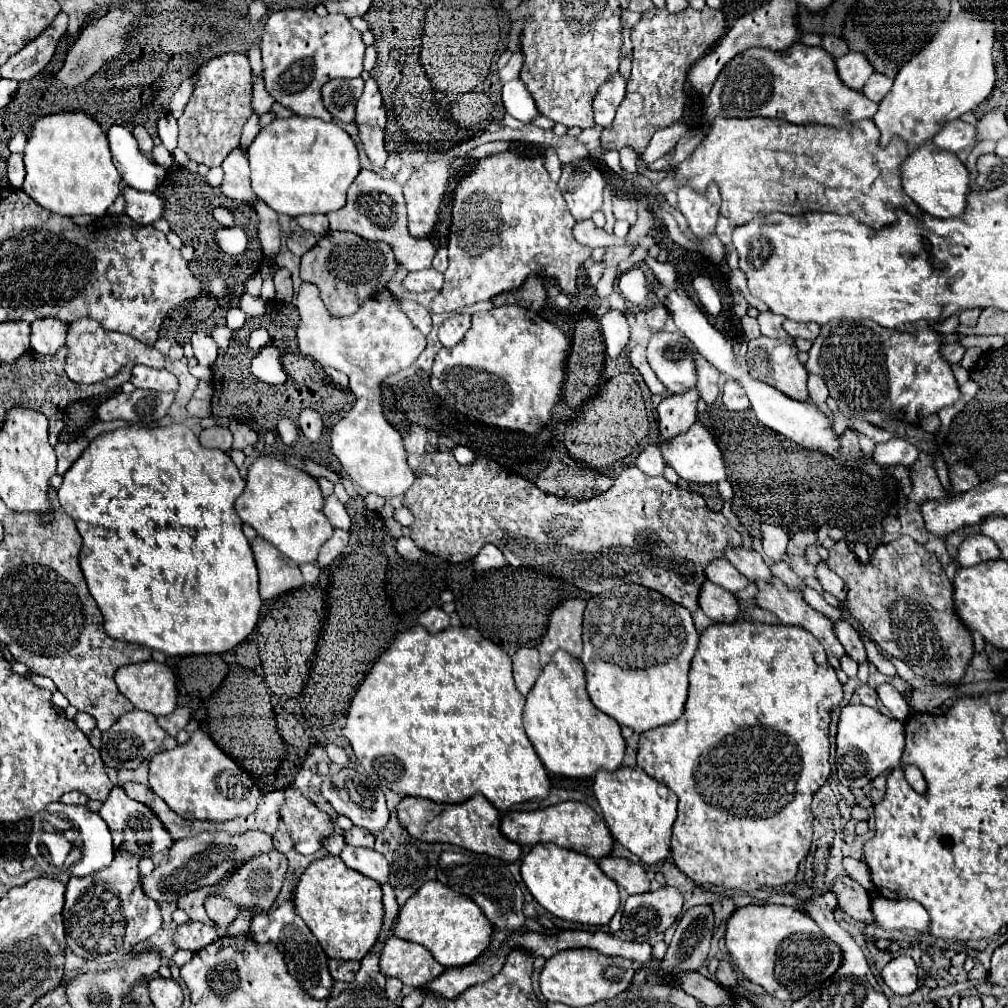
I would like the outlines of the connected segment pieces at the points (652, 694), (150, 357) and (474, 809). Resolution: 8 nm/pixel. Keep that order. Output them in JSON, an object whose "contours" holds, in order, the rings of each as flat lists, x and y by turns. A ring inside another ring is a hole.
{"contours":[[[637,583,619,585,591,597,583,619,581,663,593,705,637,733,673,723,685,711,687,673,697,643,699,633,695,631,691,613],[639,647,649,667,633,665,631,659]],[[79,319,69,325,67,347,69,347,69,355,67,355,65,373,75,383,89,385,89,383,103,381,107,377,113,377,127,363,133,363,133,365,141,363,141,365,149,365,155,369,165,367,165,357,155,347,147,347,141,341,137,341,135,337,129,337,125,333,107,331,97,321,91,321,91,319]],[[473,795,471,799,463,803,435,803,429,799,421,799,421,815,413,813,413,807,417,805,417,797,405,797,397,805,397,817,403,829,407,829,413,837,427,843,449,843,457,845,469,851,485,853,491,857,499,857,503,861,513,863,521,855,521,845,507,841,499,833,499,811,483,797]]]}

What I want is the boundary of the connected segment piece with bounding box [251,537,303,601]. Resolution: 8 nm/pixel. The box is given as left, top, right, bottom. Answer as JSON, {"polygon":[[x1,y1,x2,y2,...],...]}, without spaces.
{"polygon":[[257,537,251,543,251,549,255,553,259,571,259,593,263,601,299,589,303,585,301,569,293,561,285,559,275,547,271,547,271,543]]}

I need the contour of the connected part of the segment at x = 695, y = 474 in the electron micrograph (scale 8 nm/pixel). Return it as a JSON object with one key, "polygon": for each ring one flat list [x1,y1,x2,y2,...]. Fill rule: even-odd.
{"polygon":[[695,423,681,437,661,447,665,461,685,481,719,483,727,477,723,453,707,427]]}

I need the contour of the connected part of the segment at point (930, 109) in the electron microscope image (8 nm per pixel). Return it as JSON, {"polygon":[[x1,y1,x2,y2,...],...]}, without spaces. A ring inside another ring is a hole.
{"polygon":[[971,13,949,17,937,29,927,49,911,57,911,61,901,67,891,93,879,103,879,109,873,117,877,129,881,131,879,145,887,147,893,137,901,137,905,143,921,147,933,141,945,123,959,119,961,115,973,111,983,99,987,99,995,87,993,43,993,23],[965,67,969,67,969,77,965,75]]}

